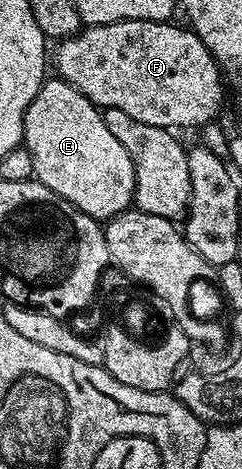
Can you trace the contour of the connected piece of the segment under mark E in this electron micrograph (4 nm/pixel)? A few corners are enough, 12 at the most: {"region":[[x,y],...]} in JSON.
{"region":[[49,77],[22,145],[86,216],[133,205],[136,165],[101,107]]}

